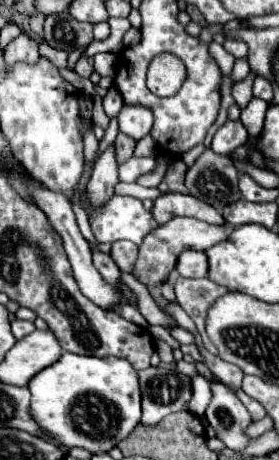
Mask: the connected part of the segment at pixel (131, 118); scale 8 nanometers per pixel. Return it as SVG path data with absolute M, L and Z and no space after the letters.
M123 105L119 117L119 131L133 137L135 141L139 141L141 137L145 137L151 131L153 125L153 113L151 109L143 107L143 105Z

